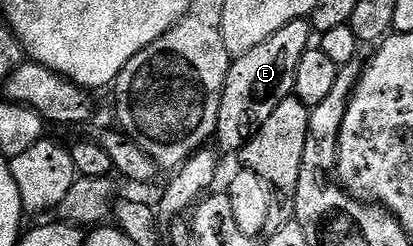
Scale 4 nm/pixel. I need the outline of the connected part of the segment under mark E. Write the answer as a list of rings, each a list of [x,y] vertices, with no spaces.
[[[295,18],[290,20],[290,24],[278,28],[274,36],[258,44],[258,48],[250,48],[250,52],[239,55],[229,65],[214,135],[224,151],[237,153],[245,143],[246,135],[270,120],[270,112],[274,112],[280,101],[293,93],[298,60],[302,60],[313,42],[311,21],[308,18]]]

